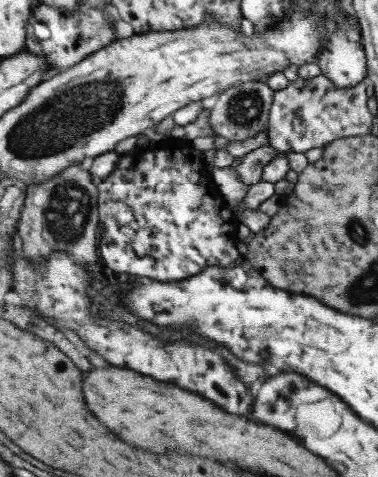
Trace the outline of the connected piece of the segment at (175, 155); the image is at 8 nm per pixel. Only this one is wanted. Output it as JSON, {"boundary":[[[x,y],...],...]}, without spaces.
{"boundary":[[[164,137],[161,144],[156,147],[146,143],[141,147],[135,147],[130,153],[121,156],[116,163],[115,170],[103,182],[97,184],[99,186],[100,223],[104,227],[104,231],[99,236],[100,253],[103,255],[103,263],[107,263],[111,269],[121,271],[121,273],[139,273],[139,275],[145,275],[145,277],[151,277],[157,281],[181,281],[195,275],[199,276],[199,273],[204,273],[204,270],[210,268],[211,265],[233,266],[233,263],[237,263],[241,259],[237,241],[240,240],[239,225],[242,221],[235,211],[228,208],[225,197],[217,191],[212,171],[208,171],[207,165],[205,165],[203,151],[195,149],[190,140]]]}

